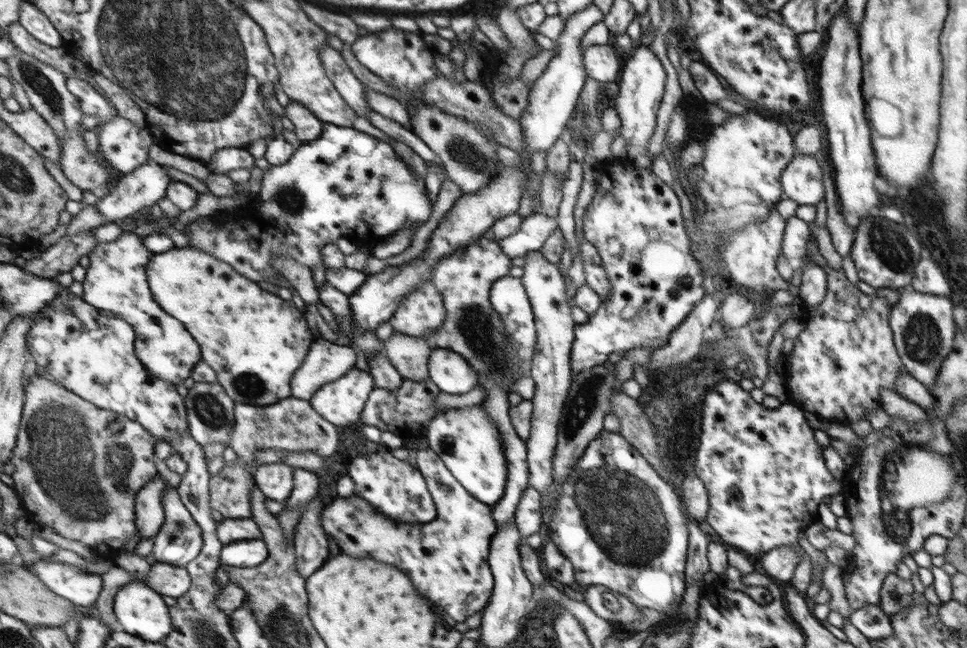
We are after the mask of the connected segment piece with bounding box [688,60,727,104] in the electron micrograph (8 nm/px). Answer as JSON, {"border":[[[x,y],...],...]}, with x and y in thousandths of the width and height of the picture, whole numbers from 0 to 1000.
{"border":[[[724,93],[715,94],[713,116],[717,125],[719,139],[725,145],[728,157],[735,160],[741,154],[750,154],[752,142],[746,122]]]}

